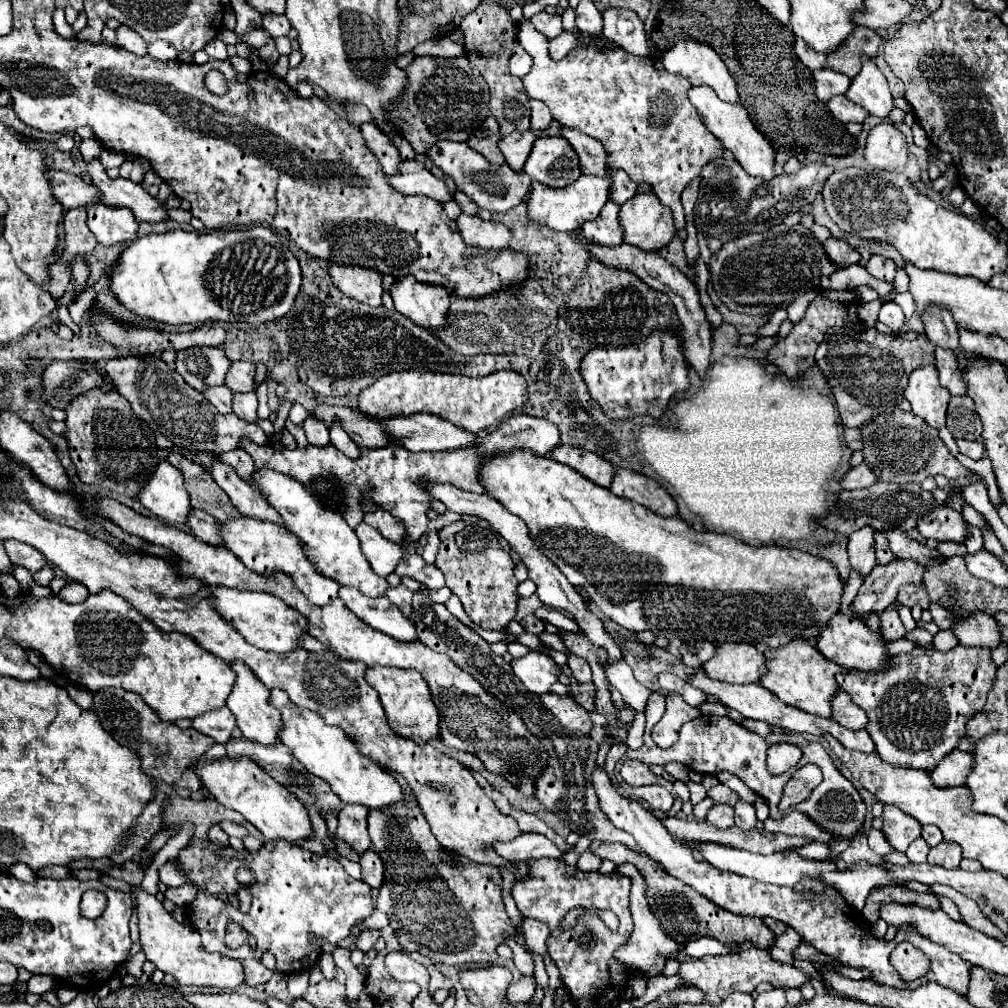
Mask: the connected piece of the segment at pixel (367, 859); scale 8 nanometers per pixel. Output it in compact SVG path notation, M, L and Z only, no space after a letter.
M365 852L359 860L363 870L363 882L367 882L371 888L381 888L383 884L383 860L377 852Z

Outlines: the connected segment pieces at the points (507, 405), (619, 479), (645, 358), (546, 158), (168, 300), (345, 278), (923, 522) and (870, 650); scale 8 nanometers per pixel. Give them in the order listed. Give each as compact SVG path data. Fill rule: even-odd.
M401 370L379 378L359 396L359 408L367 416L409 416L411 412L427 412L473 434L501 422L525 402L525 378L513 370L499 370L485 378L437 374L431 370Z
M619 468L611 484L611 492L649 508L657 516L663 518L677 516L677 502L671 498L671 494L663 486L659 486L653 478L647 478L633 470Z
M655 330L627 346L595 346L581 358L579 372L587 384L589 396L601 406L605 416L613 420L629 420L645 414L661 418L669 400L689 388L687 362L681 354L681 342L671 330Z
M537 138L523 172L549 188L565 188L581 176L577 162L575 150L563 138Z
M171 230L165 234L143 236L123 250L123 256L111 272L111 290L127 310L165 324L203 324L207 320L263 324L285 316L293 308L301 290L301 266L299 258L291 250L287 252L291 288L287 288L287 296L283 296L275 308L255 312L255 316L235 316L235 312L219 308L219 300L207 292L207 268L211 268L211 260L215 260L227 244L235 244L235 240L243 240L243 230L213 230L211 234Z
M327 262L329 276L333 284L345 294L369 306L381 306L381 274L373 268L357 266L357 264L337 264Z
M937 506L933 512L925 514L917 522L917 530L931 540L951 540L951 542L965 542L967 522L959 512L947 506Z
M835 614L827 626L819 632L815 648L831 662L843 668L863 668L863 670L879 670L887 664L887 650L885 640L879 632L871 632L859 618L849 618L845 614Z

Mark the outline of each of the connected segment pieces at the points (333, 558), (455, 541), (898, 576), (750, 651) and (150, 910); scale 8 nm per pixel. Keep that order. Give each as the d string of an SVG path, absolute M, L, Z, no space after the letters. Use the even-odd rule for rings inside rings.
M263 468L255 470L251 474L251 482L259 486L259 490L267 496L267 502L279 512L285 528L301 540L303 550L317 572L321 572L327 578L337 580L339 584L355 586L365 596L383 596L385 594L389 584L385 578L375 576L373 568L367 564L367 558L363 556L363 552L359 548L359 540L357 540L353 528L345 522L345 518L339 512L325 508L325 504L311 492L309 486L299 484L291 476L285 476L285 474L273 472L273 470L263 470Z
M463 520L453 522L439 530L441 546L435 566L445 574L447 588L463 602L467 616L485 630L503 630L517 612L517 580L513 576L511 548L501 536L491 532L491 526L483 522L467 524Z
M901 558L893 560L893 564L875 566L859 588L855 600L851 602L851 610L861 618L867 618L871 612L883 612L887 606L893 604L899 586L921 586L923 572L925 568L921 568L917 562Z
M723 642L717 646L715 656L701 666L701 670L713 680L749 684L757 682L765 674L765 660L753 644Z
M131 886L139 916L139 940L149 962L153 962L165 974L171 974L183 986L211 986L211 988L239 988L245 982L243 966L239 960L221 956L219 952L205 952L199 940L199 932L193 926L179 924L163 904L147 894L141 886Z

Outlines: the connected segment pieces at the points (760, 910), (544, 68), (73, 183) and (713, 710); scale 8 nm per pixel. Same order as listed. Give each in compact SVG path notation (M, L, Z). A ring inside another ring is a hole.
M595 766L595 770L591 772L591 782L593 782L593 788L599 796L599 808L605 812L605 816L611 820L613 826L629 832L649 858L659 862L671 876L683 880L685 884L689 884L691 888L695 888L697 892L701 892L709 900L713 900L717 906L721 906L733 914L739 914L739 916L757 918L757 914L759 914L759 916L777 918L777 920L785 922L787 926L795 928L803 936L803 940L813 944L819 952L823 952L835 960L841 960L845 966L871 970L871 980L875 980L879 984L891 984L891 986L903 988L905 984L917 986L921 982L939 982L947 988L953 988L955 992L961 992L961 994L967 992L969 966L963 964L963 960L959 956L955 956L953 952L939 948L939 944L931 944L931 940L923 940L923 936L919 936L917 932L911 932L911 928L897 930L897 936L891 942L873 938L869 924L861 918L861 914L855 910L849 910L851 906L843 900L843 896L839 896L839 892L835 892L833 888L827 888L827 884L823 884L823 880L801 880L795 886L773 886L773 884L747 880L745 876L735 876L729 872L715 872L715 868L711 868L711 864L697 862L689 848L675 844L675 840L671 840L671 834L667 832L667 828L661 824L659 818L655 818L649 810L645 810L637 800L631 800L631 798L623 796L619 790L615 790L615 786L611 784L611 780L603 768ZM901 940L911 942L931 962L929 972L915 982L903 982L899 972L889 962L889 954L893 952L893 948Z
M529 20L519 22L519 44L533 58L531 72L523 76L523 86L529 98L545 102L559 124L567 128L575 128L599 140L609 156L607 166L611 170L625 170L635 184L641 182L651 184L659 200L673 210L677 230L683 230L685 214L683 214L683 206L679 204L679 196L683 188L695 176L701 174L701 168L707 162L723 154L719 140L705 128L693 104L687 100L687 90L691 88L687 78L667 72L661 60L657 58L639 58L635 54L625 52L623 48L611 48L607 52L595 52L595 48L575 48L563 60L555 62L547 52L549 40L543 34L539 34Z
M51 170L51 172L47 172L47 180L51 184L51 194L67 210L101 202L95 186L85 184L75 174L67 174L67 172L61 172L61 170Z
M705 702L705 704L701 704L701 706L698 708L699 711L704 715L717 715L719 717L728 715L728 707L722 705L721 703Z

